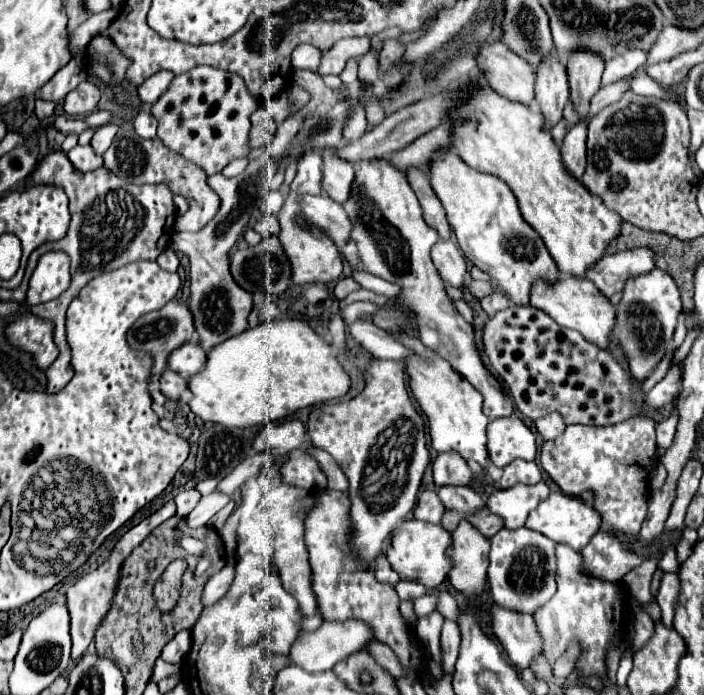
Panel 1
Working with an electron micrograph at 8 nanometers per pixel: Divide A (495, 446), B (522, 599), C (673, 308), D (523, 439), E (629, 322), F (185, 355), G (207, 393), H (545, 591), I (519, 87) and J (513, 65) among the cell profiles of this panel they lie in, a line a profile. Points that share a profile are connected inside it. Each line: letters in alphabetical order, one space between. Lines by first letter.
A D
B H
C E
F
G
I J

